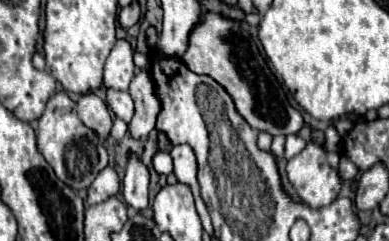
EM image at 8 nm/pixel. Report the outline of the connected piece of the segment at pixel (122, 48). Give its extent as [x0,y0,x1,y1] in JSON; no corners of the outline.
[103,40,135,90]

